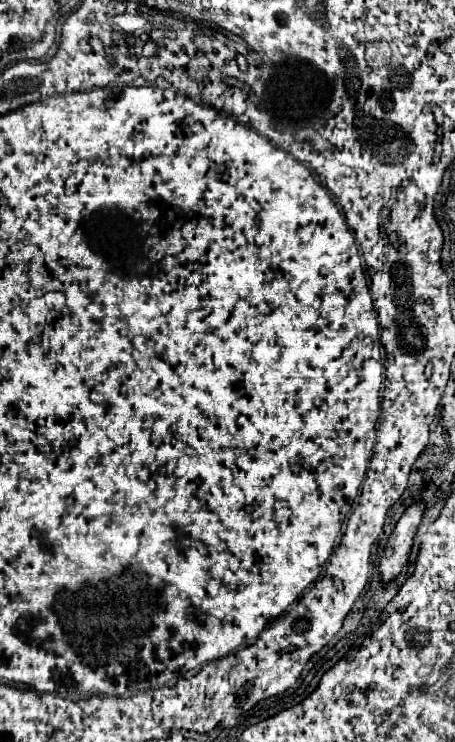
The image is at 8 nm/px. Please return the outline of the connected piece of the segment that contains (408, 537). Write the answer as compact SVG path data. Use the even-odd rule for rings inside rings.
M414 502L412 506L406 508L396 528L392 530L386 542L384 554L380 558L380 572L382 572L384 582L390 582L392 578L396 578L406 566L406 560L412 548L412 538L420 526L424 510L426 510L426 502Z

